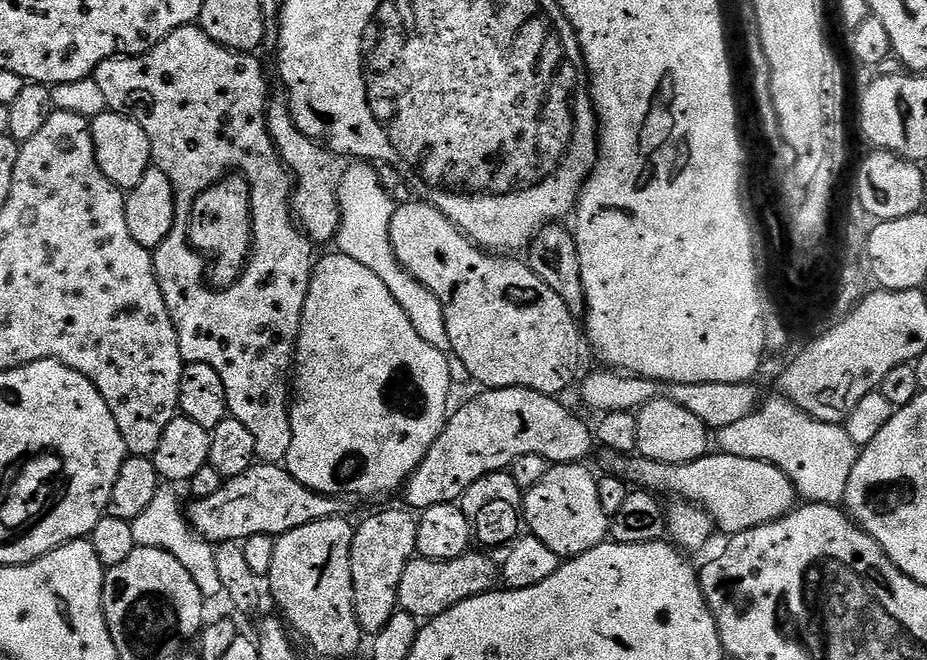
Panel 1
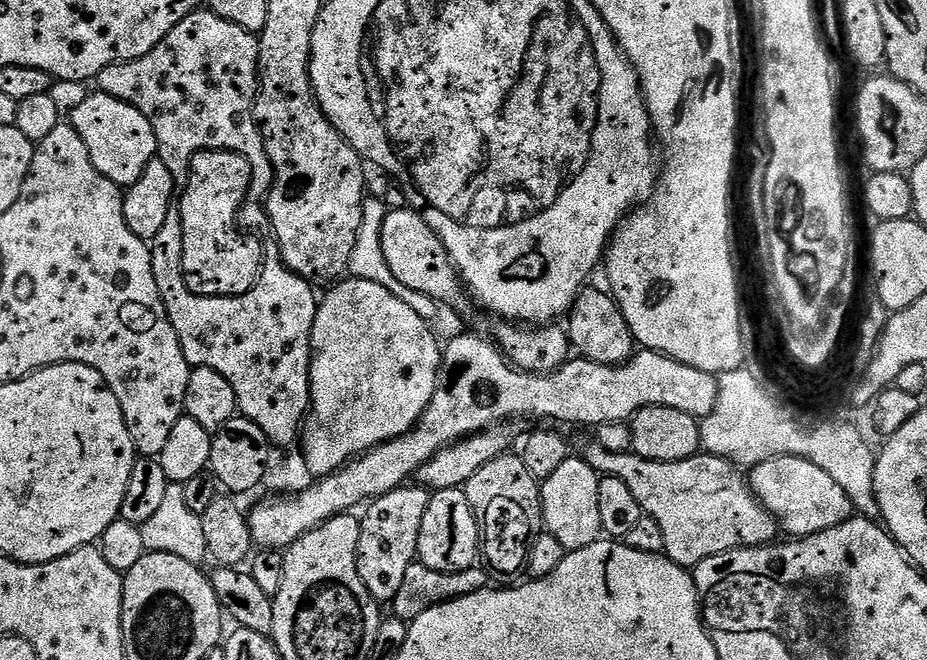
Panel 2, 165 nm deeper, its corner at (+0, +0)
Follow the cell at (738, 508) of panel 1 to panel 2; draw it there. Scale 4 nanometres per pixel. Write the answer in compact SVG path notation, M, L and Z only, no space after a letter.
M775 456L755 465L750 472L750 483L760 505L792 538L813 536L830 526L851 520L854 515L846 490L842 490L842 486L838 486L822 466L814 466L814 462L801 456Z

